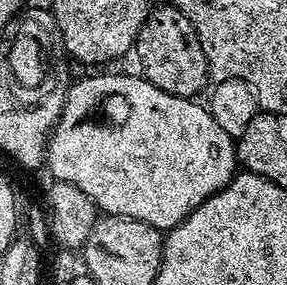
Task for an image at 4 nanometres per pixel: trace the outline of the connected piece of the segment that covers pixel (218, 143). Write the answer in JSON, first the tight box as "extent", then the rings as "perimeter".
{"extent":[44,72,236,232],"perimeter":[[[102,72],[91,73],[94,74],[91,78],[82,78],[75,86],[73,83],[67,89],[62,114],[48,135],[44,151],[45,169],[50,169],[49,177],[51,179],[76,184],[76,188],[80,188],[80,192],[84,192],[84,196],[91,198],[103,215],[119,214],[125,218],[140,220],[144,224],[152,224],[157,230],[169,232],[174,226],[179,226],[192,211],[200,208],[200,204],[204,204],[204,200],[208,200],[216,192],[220,192],[234,178],[236,173],[235,139],[230,138],[228,132],[224,132],[224,128],[220,128],[220,124],[216,124],[216,120],[212,120],[209,109],[203,103],[201,106],[201,101],[193,98],[181,98],[175,94],[164,92],[160,88],[156,88],[156,84],[152,84],[147,78],[141,76],[133,78],[130,74],[98,73]]]}

